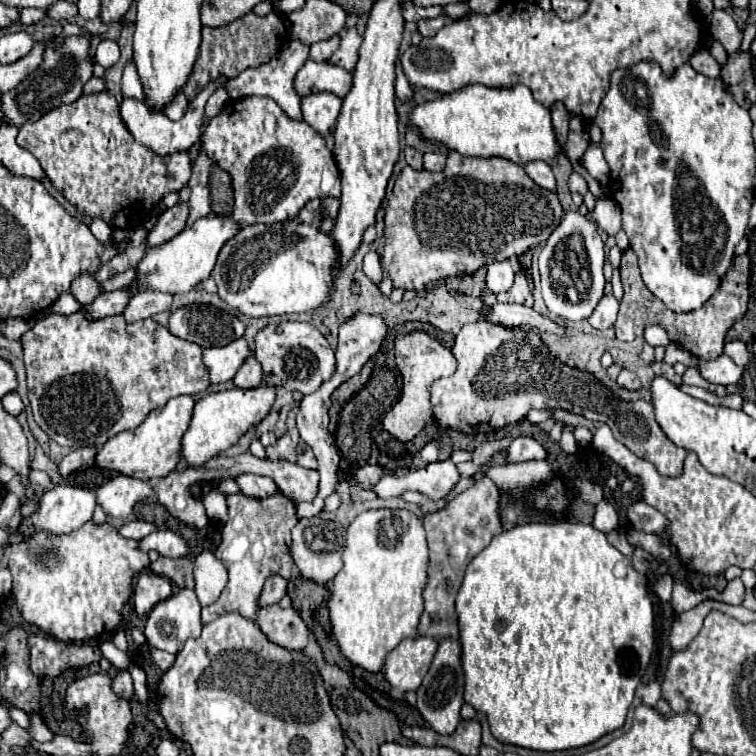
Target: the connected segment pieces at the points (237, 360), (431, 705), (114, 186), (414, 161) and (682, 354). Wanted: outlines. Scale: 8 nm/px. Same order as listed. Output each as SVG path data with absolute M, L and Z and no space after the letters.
M238 338L226 346L210 346L202 350L202 364L210 374L212 384L228 382L238 372L240 364L246 360L250 348L244 338Z
M442 640L438 646L438 652L430 664L430 670L426 672L426 678L422 680L422 686L416 690L418 702L416 708L422 714L422 718L438 732L438 734L452 734L460 722L460 708L464 704L462 692L464 692L464 674L462 674L462 662L460 662L460 644L454 640Z
M106 92L82 96L78 102L50 110L50 114L44 114L38 122L26 122L26 126L20 126L16 142L40 162L52 184L64 192L72 204L82 208L92 218L102 216L112 228L140 226L164 194L182 190L190 178L190 156L186 152L158 156L150 148L138 144L120 118L116 98Z
M406 148L404 154L406 154L408 166L412 166L414 170L422 170L422 152L418 152L416 148Z
M670 342L670 344L666 346L666 356L664 356L664 362L668 362L668 364L682 362L684 366L694 366L694 368L696 368L696 360L694 360L694 356L692 356L688 350L684 350L682 346L674 344L674 342Z

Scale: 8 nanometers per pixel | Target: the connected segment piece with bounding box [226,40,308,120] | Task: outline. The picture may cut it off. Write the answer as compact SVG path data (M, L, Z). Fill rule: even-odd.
M292 40L288 42L286 48L282 48L278 52L278 56L274 56L270 62L262 64L262 66L256 66L256 68L248 68L244 70L242 74L238 74L236 78L230 78L228 84L226 84L226 92L230 94L232 100L240 100L240 98L246 98L246 96L270 96L274 98L280 108L294 120L302 120L302 110L300 110L300 96L294 92L294 76L296 72L300 70L300 66L308 60L308 46L298 42L298 40Z

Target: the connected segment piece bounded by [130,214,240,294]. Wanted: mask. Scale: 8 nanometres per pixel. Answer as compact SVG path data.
M210 214L210 216L196 220L192 224L192 228L182 230L178 236L174 236L166 244L156 246L156 248L148 248L144 258L138 264L138 274L140 274L142 282L140 282L140 286L130 286L132 292L146 290L146 288L160 290L160 292L174 292L174 294L190 292L192 288L196 288L202 280L206 280L210 276L220 248L238 230L240 228L232 218Z

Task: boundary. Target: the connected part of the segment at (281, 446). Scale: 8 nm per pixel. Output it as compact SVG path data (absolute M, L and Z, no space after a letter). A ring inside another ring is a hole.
M296 408L288 412L288 418L286 418L286 432L282 438L278 438L272 446L266 448L266 454L270 460L288 460L288 462L296 462L304 468L316 468L318 462L314 458L314 452L310 450L310 446L306 442L302 442L298 430L296 430L296 424L294 424L294 418L296 418Z

